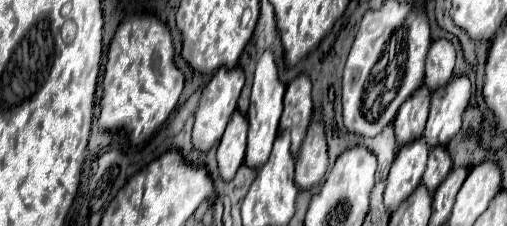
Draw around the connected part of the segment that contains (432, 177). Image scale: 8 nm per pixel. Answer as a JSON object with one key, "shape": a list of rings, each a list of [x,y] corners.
{"shape":[[[446,146],[432,148],[430,156],[428,156],[426,172],[422,176],[422,184],[426,184],[426,188],[430,192],[434,192],[440,186],[440,182],[448,176],[450,170],[452,170],[452,160],[450,160],[450,154],[448,154]]]}

